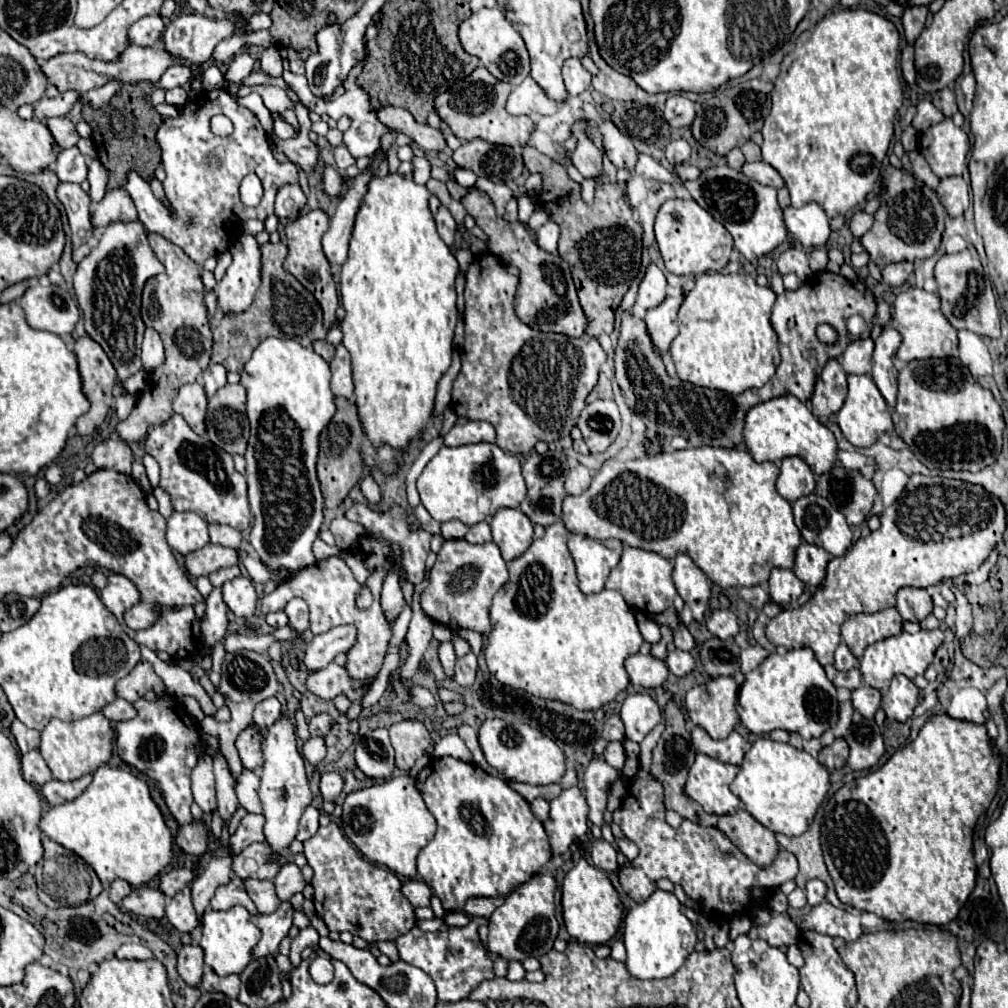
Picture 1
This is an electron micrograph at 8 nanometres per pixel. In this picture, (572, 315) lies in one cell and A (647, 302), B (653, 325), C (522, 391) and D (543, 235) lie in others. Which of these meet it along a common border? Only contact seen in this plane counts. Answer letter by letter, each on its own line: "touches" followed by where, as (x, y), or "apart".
A: apart
B: apart
C: touches (533, 327)
D: touches (541, 247)

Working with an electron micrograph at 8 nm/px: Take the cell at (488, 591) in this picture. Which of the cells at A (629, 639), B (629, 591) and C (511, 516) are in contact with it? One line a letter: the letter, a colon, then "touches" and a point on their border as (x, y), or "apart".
A: touches (494, 596)
B: apart
C: touches (499, 550)

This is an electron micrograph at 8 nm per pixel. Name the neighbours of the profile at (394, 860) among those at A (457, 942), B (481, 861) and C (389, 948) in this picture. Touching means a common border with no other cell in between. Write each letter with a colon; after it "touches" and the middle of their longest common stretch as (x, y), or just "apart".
A: apart
B: touches (434, 819)
C: apart

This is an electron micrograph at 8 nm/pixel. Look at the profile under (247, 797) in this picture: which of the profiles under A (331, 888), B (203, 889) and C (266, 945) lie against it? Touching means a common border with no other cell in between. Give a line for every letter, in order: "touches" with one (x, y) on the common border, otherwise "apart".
A: apart
B: apart
C: apart

